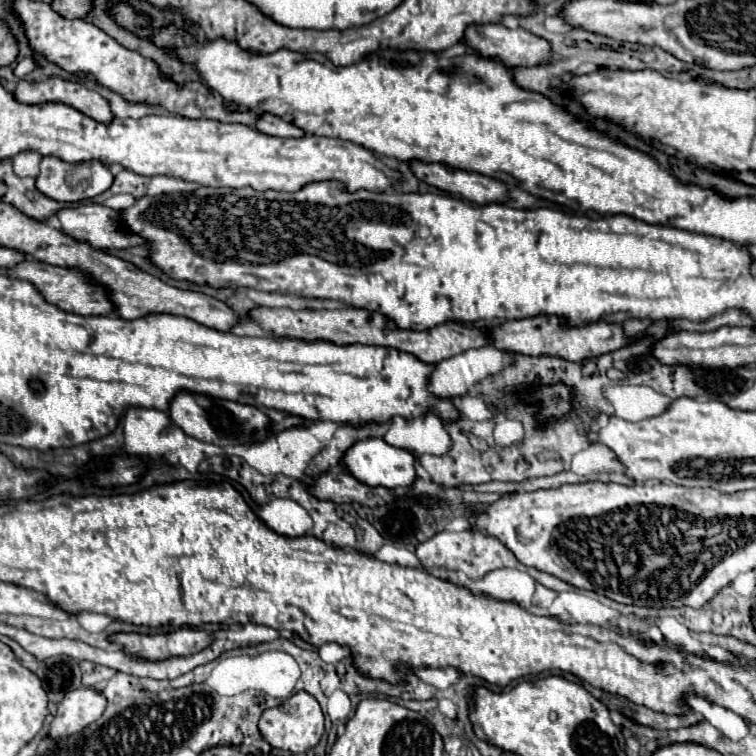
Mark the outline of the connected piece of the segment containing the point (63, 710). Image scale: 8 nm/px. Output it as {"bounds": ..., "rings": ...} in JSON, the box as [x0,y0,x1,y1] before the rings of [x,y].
{"bounds":[49,687,105,739],"rings":[[[81,687],[67,693],[59,703],[57,715],[49,729],[49,737],[63,739],[75,735],[77,731],[97,721],[103,715],[105,705],[105,695],[93,687]]]}

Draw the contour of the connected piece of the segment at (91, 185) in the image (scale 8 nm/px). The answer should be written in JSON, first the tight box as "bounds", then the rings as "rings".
{"bounds":[35,157,113,203],"rings":[[[43,157],[43,161],[39,163],[39,175],[35,179],[35,187],[55,199],[55,201],[63,201],[63,203],[73,203],[73,201],[83,201],[83,199],[91,199],[103,191],[107,191],[113,183],[113,175],[109,173],[107,165],[103,165],[101,161],[85,161],[85,163],[65,163],[57,157]]]}

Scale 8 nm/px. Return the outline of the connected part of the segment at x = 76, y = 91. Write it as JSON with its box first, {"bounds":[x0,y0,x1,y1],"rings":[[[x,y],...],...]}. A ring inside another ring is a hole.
{"bounds":[13,75,113,123],"rings":[[[57,75],[33,83],[21,79],[13,91],[13,97],[19,103],[29,103],[29,105],[49,103],[49,101],[63,103],[101,123],[109,123],[113,119],[107,99],[103,99],[93,87],[79,81],[67,81]]]}

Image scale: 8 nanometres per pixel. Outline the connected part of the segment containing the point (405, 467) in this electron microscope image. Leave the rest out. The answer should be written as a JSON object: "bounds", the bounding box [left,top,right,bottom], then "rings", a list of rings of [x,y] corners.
{"bounds":[343,439,417,489],"rings":[[[365,439],[355,443],[343,457],[343,465],[349,469],[349,473],[359,479],[361,483],[369,485],[369,487],[387,487],[387,489],[397,489],[397,487],[411,487],[417,479],[415,475],[415,455],[407,449],[399,449],[393,447],[389,443],[385,443],[383,439]]]}

